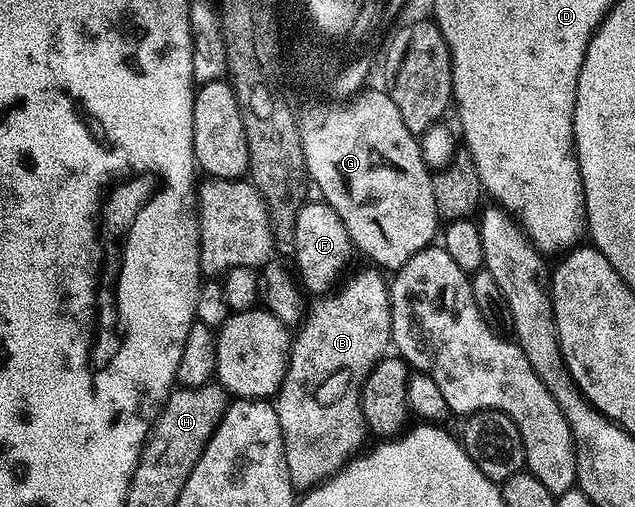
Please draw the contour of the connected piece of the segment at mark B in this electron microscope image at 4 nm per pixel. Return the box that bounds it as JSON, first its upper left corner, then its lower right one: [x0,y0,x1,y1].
[276,268,392,491]

